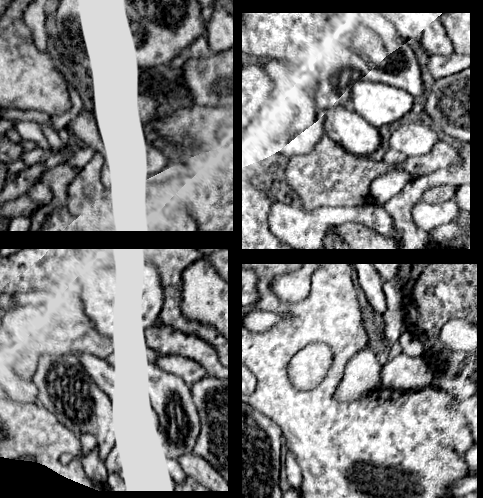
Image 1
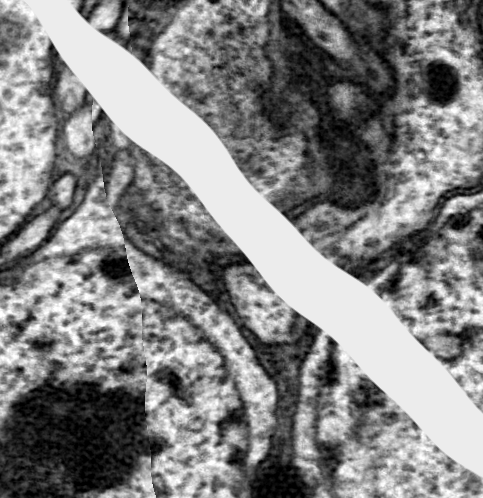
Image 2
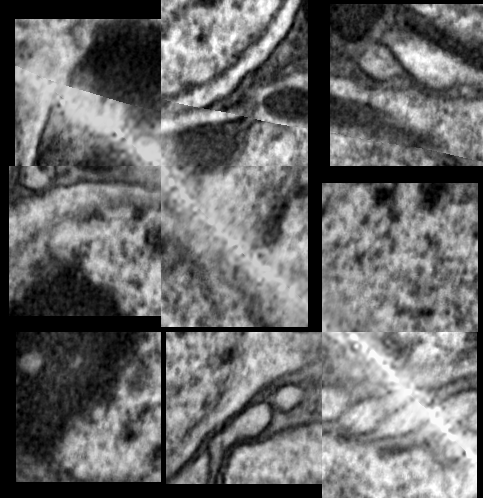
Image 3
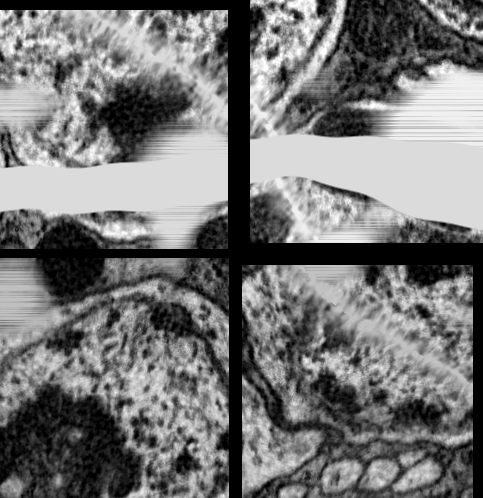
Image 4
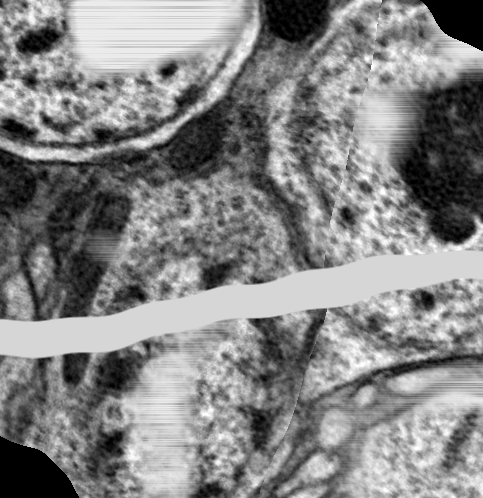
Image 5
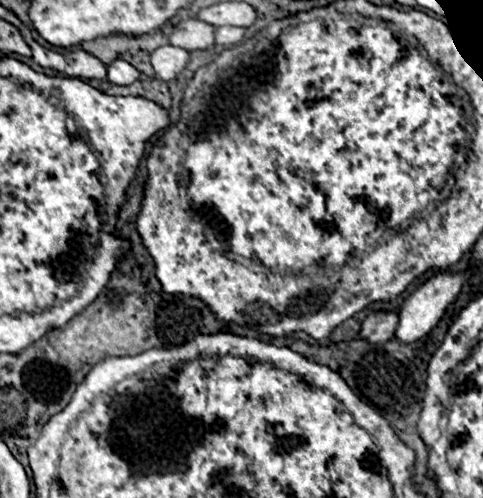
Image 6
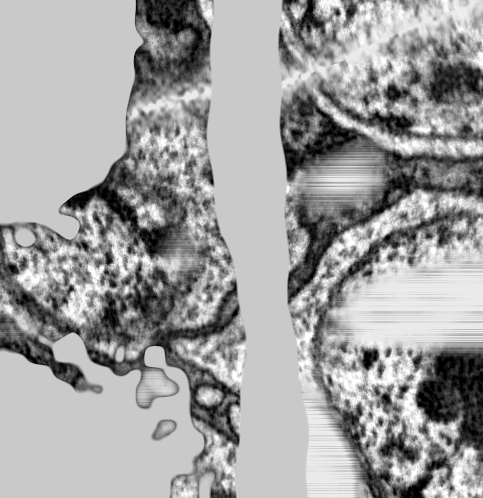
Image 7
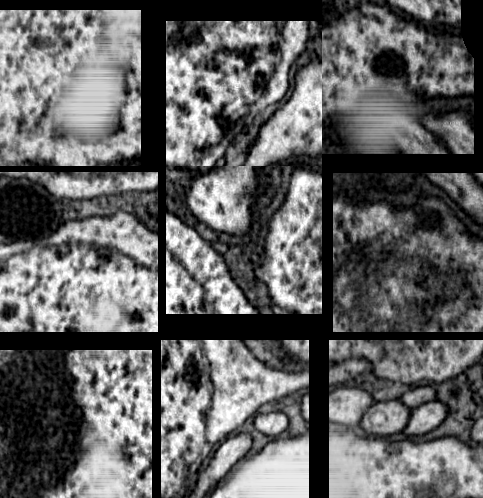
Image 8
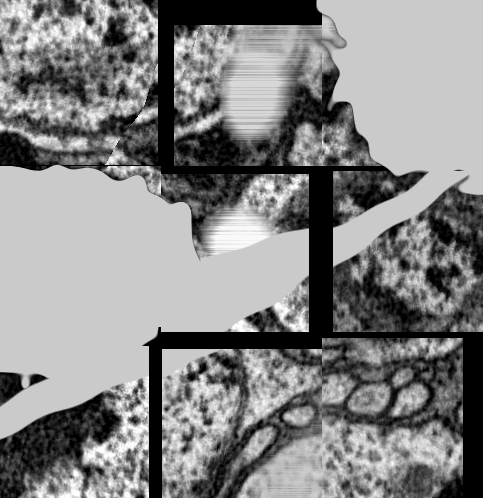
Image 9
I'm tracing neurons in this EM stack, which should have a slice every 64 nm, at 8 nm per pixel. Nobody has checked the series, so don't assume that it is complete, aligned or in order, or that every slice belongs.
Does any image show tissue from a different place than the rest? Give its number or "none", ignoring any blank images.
1

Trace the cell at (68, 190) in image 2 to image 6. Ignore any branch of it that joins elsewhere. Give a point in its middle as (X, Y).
(121, 72)

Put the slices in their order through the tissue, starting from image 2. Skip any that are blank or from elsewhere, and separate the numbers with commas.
2, 8, 9, 7, 5, 4, 3, 6

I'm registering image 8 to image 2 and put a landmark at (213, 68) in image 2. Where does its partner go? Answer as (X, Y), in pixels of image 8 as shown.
(422, 316)

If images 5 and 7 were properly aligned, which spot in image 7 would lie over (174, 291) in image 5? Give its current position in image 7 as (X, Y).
(141, 207)

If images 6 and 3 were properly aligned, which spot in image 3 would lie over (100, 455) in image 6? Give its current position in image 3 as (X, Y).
(69, 62)

